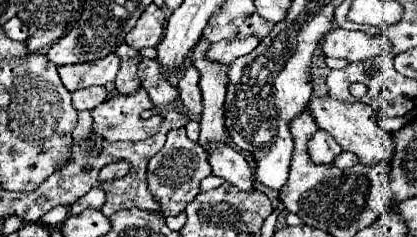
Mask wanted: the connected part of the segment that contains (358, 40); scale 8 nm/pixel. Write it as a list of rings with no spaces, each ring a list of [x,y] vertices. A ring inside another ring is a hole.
[[[334,28],[322,42],[324,56],[344,58],[348,62],[360,62],[380,52],[390,52],[388,38],[374,38],[364,32],[352,32],[344,28]]]

